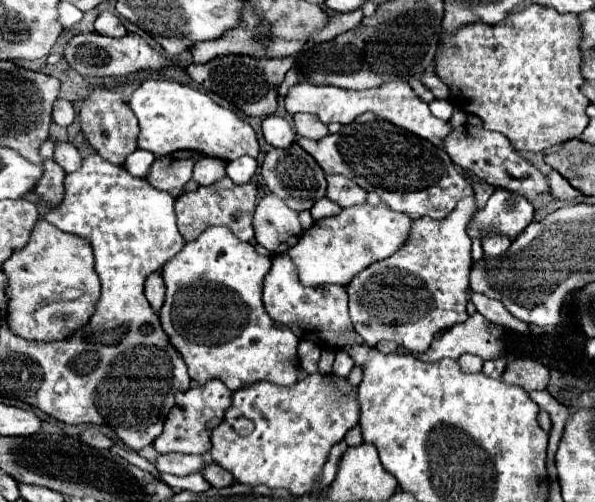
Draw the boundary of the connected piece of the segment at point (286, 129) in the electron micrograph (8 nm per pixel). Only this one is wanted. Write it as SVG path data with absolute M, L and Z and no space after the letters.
M274 114L266 116L262 120L262 132L266 142L274 148L288 148L290 144L294 144L294 128L286 118Z

